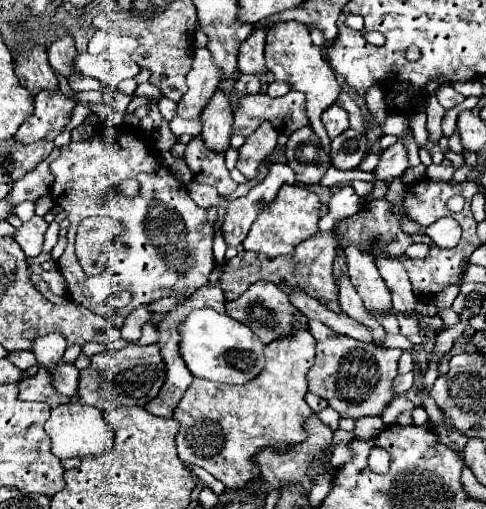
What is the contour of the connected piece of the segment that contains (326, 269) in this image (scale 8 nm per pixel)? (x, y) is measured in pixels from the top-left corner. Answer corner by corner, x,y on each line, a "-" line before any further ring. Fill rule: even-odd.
319,232
319,236
313,236
305,242
301,242
295,248
295,256
291,258
275,258
269,260
261,254
255,252
247,252
241,250
235,258
227,260
227,268
221,276
221,288
225,292
225,300
235,300
239,294
243,294
251,284
259,282
259,280
269,280
273,282
277,288
281,288
283,292
291,292
289,288
299,288
303,290
307,296
317,298
317,300
337,300
339,292
337,286
333,282
333,258
337,252
337,238
335,232

